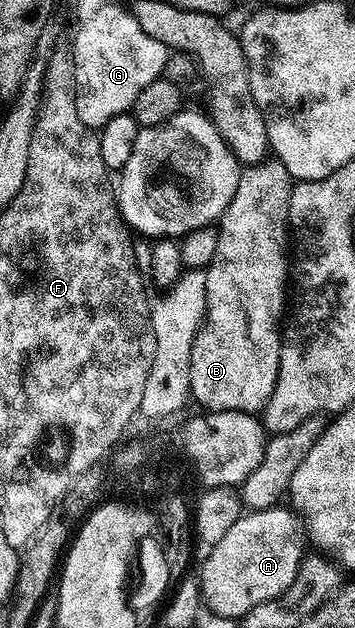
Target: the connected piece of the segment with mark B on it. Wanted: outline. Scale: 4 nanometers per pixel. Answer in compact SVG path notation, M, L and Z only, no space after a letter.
M263 159L257 164L247 165L241 170L236 183L236 195L232 195L232 203L228 203L228 207L216 222L218 231L216 255L210 266L204 270L206 274L204 324L194 336L194 342L190 348L190 397L193 400L198 400L206 408L206 411L261 414L262 409L266 406L266 401L272 395L272 387L276 387L276 375L282 350L282 335L279 329L280 322L284 317L284 306L288 301L288 222L290 220L290 196L294 187L295 182L288 175L284 163L280 163L276 159Z

